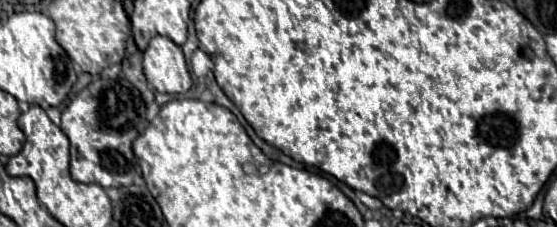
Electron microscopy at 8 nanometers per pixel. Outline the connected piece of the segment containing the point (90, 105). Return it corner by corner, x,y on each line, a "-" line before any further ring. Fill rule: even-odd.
124,76
120,78
96,78
90,82
82,92
78,92
68,108
62,112
62,132
70,140
70,174
76,182
84,184
100,184
102,188
108,186
130,186
136,174
136,158
132,154
132,142
138,134
144,132
148,126
146,120
146,104
138,88
134,88

